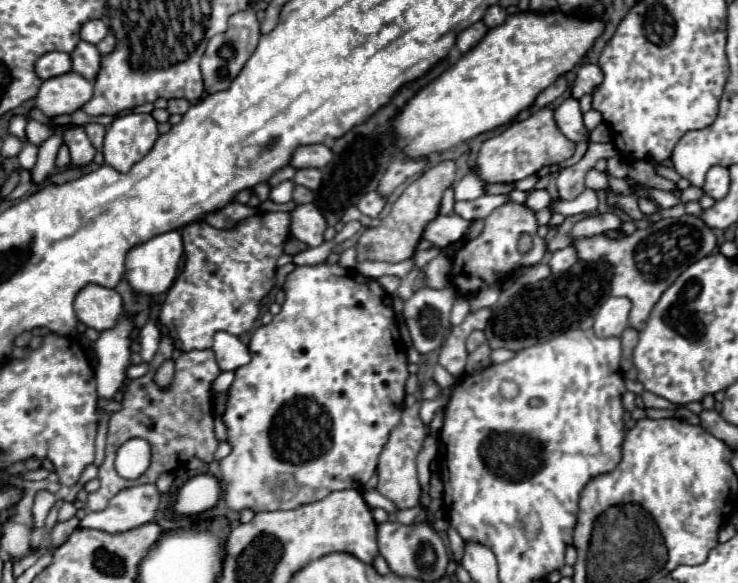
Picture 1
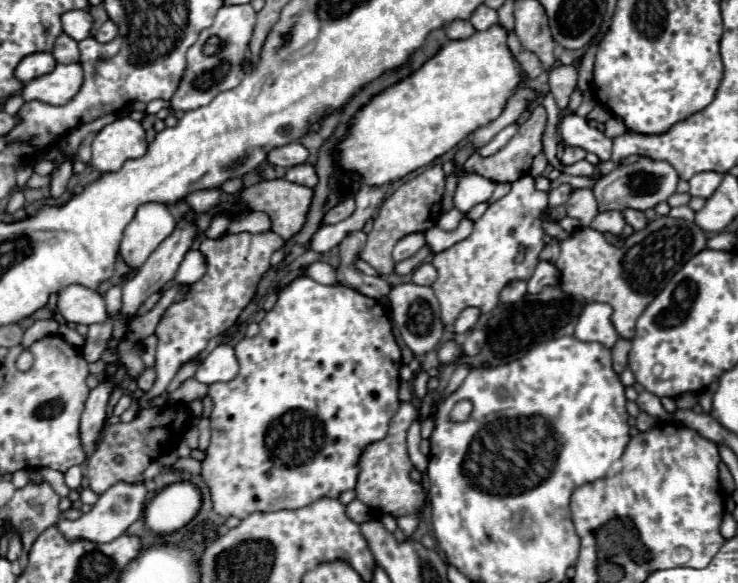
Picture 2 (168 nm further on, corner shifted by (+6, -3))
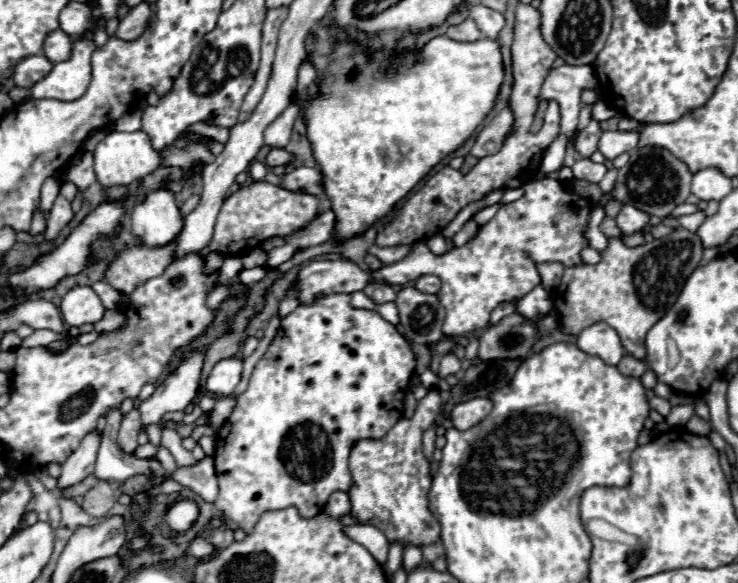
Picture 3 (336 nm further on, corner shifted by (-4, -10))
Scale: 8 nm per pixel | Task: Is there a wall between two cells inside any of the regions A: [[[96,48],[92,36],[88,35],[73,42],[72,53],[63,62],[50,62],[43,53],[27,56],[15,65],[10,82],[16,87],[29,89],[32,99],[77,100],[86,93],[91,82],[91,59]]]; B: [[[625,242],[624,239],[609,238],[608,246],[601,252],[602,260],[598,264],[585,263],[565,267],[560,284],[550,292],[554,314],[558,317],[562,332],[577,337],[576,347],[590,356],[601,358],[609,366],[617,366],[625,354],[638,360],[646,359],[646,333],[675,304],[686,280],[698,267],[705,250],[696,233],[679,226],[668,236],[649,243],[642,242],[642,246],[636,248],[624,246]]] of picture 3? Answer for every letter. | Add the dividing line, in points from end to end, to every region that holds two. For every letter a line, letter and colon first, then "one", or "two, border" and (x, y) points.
A: two, border (53, 63), (48, 73), (28, 88)
B: two, border (576, 336), (595, 321), (603, 321), (616, 332), (625, 353)

